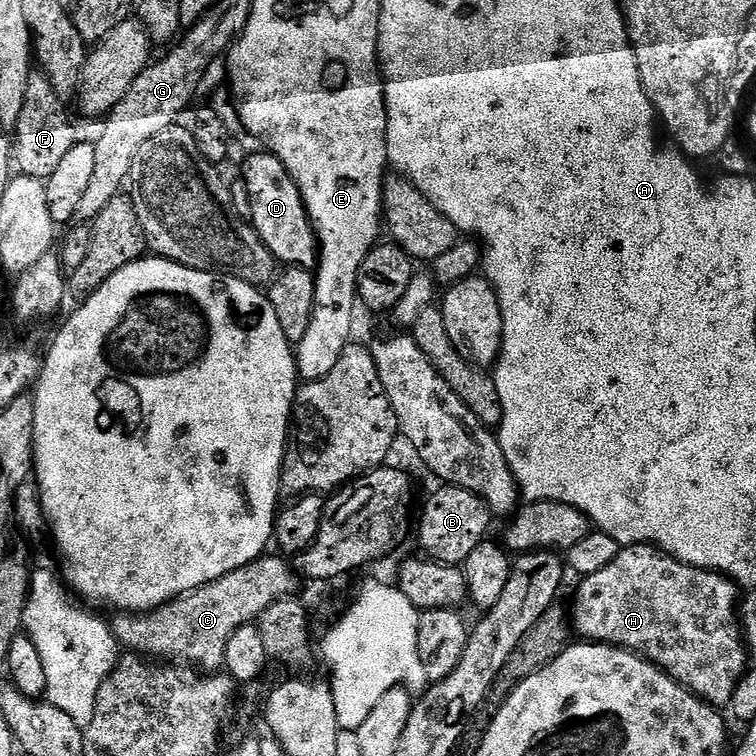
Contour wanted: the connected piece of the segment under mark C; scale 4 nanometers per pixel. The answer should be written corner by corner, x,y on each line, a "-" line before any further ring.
265,554
198,590
176,597
161,608
139,614
113,615
111,631
120,646
128,647
129,653
159,658
164,662
183,662
188,666
201,664
204,670
215,669
212,668
215,664
220,666
224,663
224,647
234,630
259,621
263,612
274,606
274,602
297,591
297,573
294,568
292,573
288,564
291,563
279,555

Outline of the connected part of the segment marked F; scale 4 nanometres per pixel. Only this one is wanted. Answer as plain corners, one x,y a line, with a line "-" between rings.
33,74
29,78
25,106
20,120
14,126
14,168
19,175
47,181
48,176
54,174
54,169
62,163
62,158
66,158
66,153
77,144
78,136
64,108
65,101
55,92
46,75

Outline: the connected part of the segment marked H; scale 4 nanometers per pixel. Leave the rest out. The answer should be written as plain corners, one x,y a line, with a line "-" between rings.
633,544
621,547
620,553
598,574
590,574
579,581
580,589
576,592
576,612
574,608
574,628
581,632
583,639
597,644
610,644
617,648
627,648
629,652
636,653
637,656
653,663
662,672
668,673
676,683
688,689
693,696
700,697
706,704
713,706
731,705
732,695
741,679
748,670
750,658
747,647
744,645
744,638
739,627
736,627
738,620
738,597
736,598
737,583
729,577
711,571
707,568
692,568
688,564
682,563
676,557
668,555
667,552
650,544

